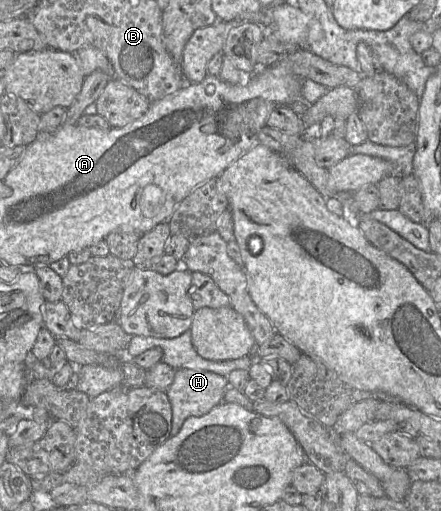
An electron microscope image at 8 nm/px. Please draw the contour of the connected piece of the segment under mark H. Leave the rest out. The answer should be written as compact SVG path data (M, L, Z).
M190 329L176 338L132 336L126 349L126 356L133 359L154 347L159 347L163 351L161 362L170 365L176 370L173 383L166 391L172 407L171 437L178 434L188 417L203 416L221 403L228 388L228 381L225 377L236 369L248 370L253 362L252 356L243 356L225 361L213 361L201 357L192 344Z

